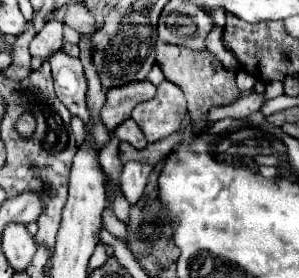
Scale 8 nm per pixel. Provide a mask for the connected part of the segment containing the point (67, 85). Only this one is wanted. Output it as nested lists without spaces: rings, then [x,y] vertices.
[[[59,48],[49,56],[49,64],[55,78],[57,98],[69,108],[71,114],[79,116],[87,126],[89,124],[89,110],[85,106],[87,80],[81,68],[81,60],[69,56],[63,48]]]

